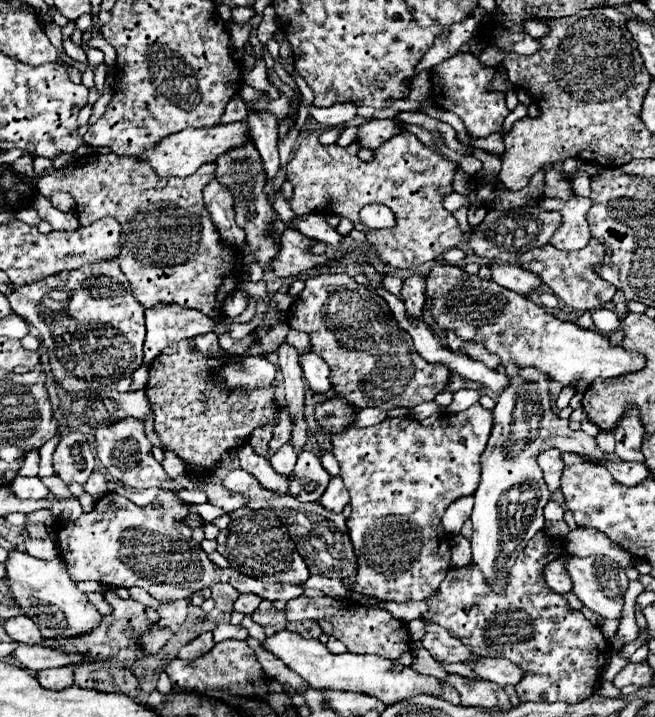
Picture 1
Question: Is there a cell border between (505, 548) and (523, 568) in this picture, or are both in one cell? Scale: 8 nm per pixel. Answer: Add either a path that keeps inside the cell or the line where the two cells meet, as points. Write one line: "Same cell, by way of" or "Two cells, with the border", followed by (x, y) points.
Two cells, with the border (506, 590), (509, 583), (509, 572), (513, 564), (515, 564), (517, 556), (525, 549), (529, 540), (533, 538)

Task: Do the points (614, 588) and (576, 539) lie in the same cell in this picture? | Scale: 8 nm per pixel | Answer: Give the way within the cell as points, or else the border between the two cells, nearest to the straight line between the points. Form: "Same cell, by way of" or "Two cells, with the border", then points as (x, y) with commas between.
Two cells, with the border (564, 551), (582, 557), (588, 556), (590, 554), (605, 555), (611, 558), (611, 560), (614, 560), (619, 566), (621, 566), (621, 568), (626, 569)

